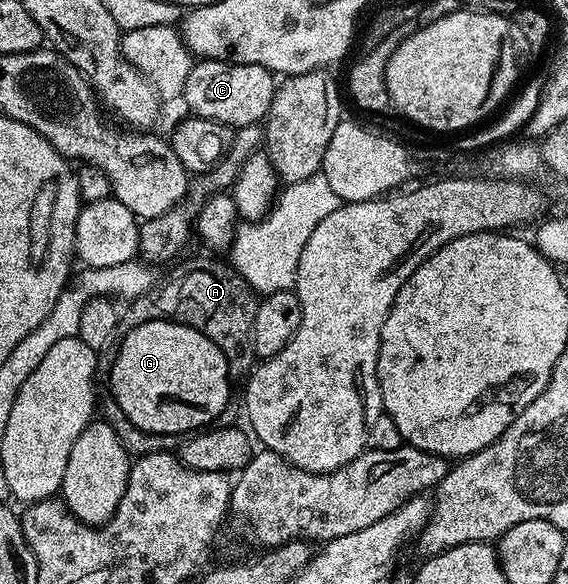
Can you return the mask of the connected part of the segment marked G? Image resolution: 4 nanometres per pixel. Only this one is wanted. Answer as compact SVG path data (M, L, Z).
M151 319L146 325L130 329L119 340L116 347L116 360L110 376L110 393L114 401L126 413L126 417L138 429L155 435L169 437L187 436L199 432L216 419L228 407L228 358L200 331L199 326L178 323L170 319Z

